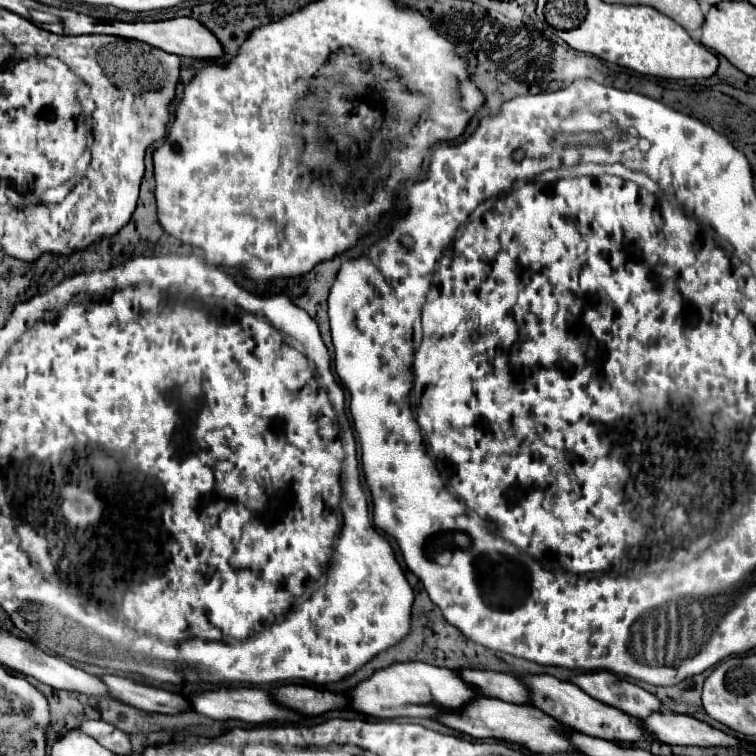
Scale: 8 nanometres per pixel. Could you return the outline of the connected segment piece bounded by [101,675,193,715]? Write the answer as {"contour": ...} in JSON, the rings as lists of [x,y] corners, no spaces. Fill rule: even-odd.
{"contour":[[[105,675],[105,677],[101,677],[101,681],[105,681],[105,685],[109,685],[111,697],[115,697],[127,705],[133,705],[141,711],[147,711],[147,713],[175,715],[175,713],[183,713],[183,711],[193,709],[189,699],[175,695],[175,693],[169,693],[165,689],[137,683],[133,679]]]}

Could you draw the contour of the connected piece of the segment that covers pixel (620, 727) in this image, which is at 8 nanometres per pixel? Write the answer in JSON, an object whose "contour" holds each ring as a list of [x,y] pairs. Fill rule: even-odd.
{"contour":[[[521,677],[521,681],[525,681],[525,685],[533,685],[533,697],[537,697],[537,701],[533,701],[533,705],[541,707],[545,713],[549,713],[551,717],[557,717],[557,721],[565,723],[567,727],[591,735],[591,737],[599,737],[599,739],[607,739],[607,741],[627,741],[627,743],[637,743],[637,741],[657,741],[653,735],[647,733],[645,723],[637,717],[631,717],[615,707],[609,707],[593,697],[589,697],[583,689],[579,689],[577,685],[569,683],[569,681],[559,681],[555,677]]]}

